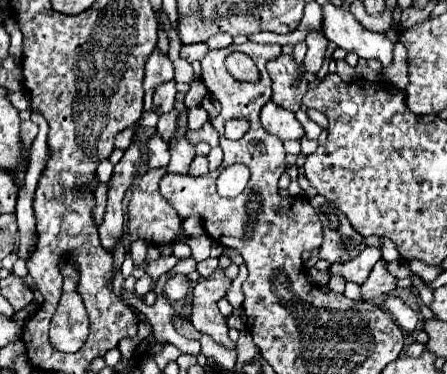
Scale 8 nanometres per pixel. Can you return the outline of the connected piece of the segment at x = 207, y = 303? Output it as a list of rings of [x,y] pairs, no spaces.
[[[222,269],[212,273],[206,281],[200,281],[192,291],[192,325],[200,333],[208,333],[216,343],[234,349],[236,345],[228,337],[226,317],[218,309],[218,301],[226,297],[232,281],[224,277]]]

